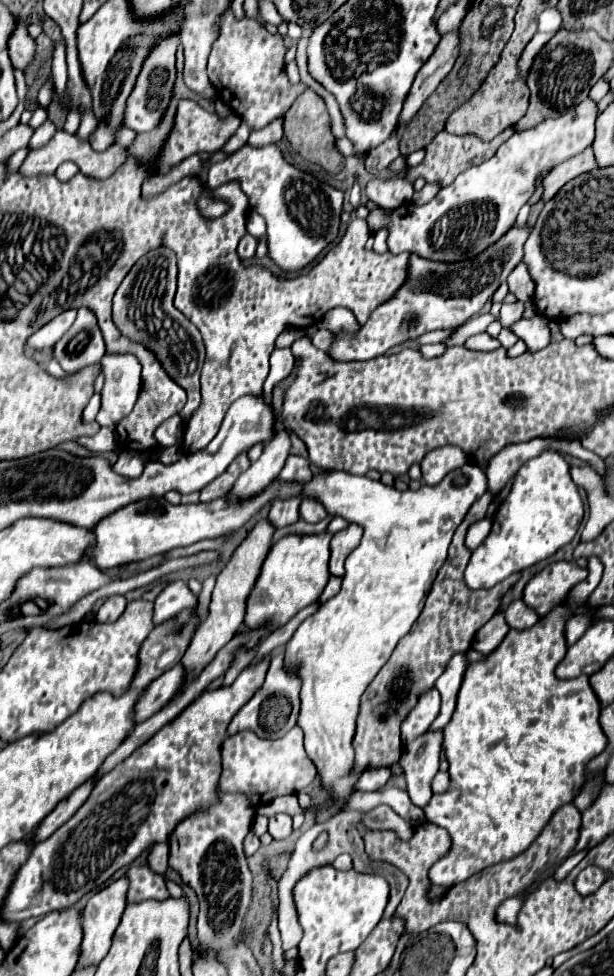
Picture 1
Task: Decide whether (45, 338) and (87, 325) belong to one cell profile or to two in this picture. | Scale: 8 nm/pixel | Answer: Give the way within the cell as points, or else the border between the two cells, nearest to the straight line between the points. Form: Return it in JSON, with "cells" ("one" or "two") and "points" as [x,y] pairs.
{"cells":"two","points":[[53,348],[63,337],[63,334],[72,328],[73,322],[76,320],[77,311]]}

